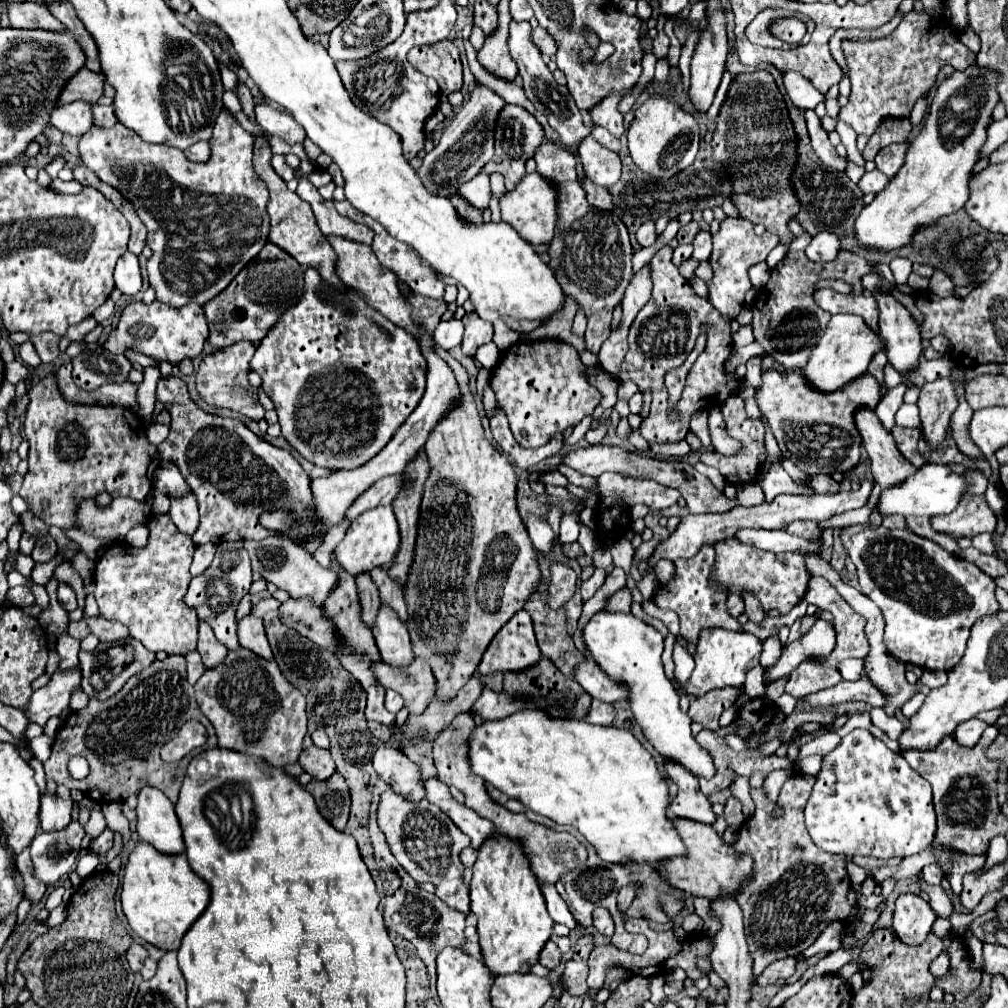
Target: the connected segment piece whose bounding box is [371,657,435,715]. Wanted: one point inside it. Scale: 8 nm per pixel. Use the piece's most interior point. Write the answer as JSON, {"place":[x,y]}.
{"place":[416,684]}

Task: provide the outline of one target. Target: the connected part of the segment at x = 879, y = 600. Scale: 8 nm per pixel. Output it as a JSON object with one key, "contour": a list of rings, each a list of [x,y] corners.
{"contour":[[[851,525],[843,529],[843,545],[857,567],[857,577],[861,591],[877,603],[885,617],[885,647],[887,651],[903,661],[913,663],[929,671],[951,671],[965,653],[965,643],[973,623],[989,613],[999,611],[995,599],[995,581],[987,577],[977,565],[963,561],[961,557],[949,553],[939,543],[919,537],[911,531],[885,529],[865,525]]]}

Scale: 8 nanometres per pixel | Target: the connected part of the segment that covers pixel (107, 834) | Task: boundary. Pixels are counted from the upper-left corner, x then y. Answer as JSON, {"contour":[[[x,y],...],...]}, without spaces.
{"contour":[[[105,829],[97,839],[91,841],[89,845],[89,851],[95,853],[95,855],[105,855],[113,845],[113,831],[111,829]]]}

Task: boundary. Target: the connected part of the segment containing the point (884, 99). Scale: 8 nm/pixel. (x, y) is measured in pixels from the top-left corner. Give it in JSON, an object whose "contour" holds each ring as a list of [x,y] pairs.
{"contour":[[[911,11],[887,37],[867,41],[843,39],[841,47],[849,67],[851,95],[849,103],[839,111],[839,119],[851,125],[857,135],[871,137],[881,119],[909,117],[917,97],[929,91],[941,65],[948,64],[956,70],[964,71],[973,63],[975,53],[965,47],[959,41],[957,31],[943,21],[947,19]]]}

